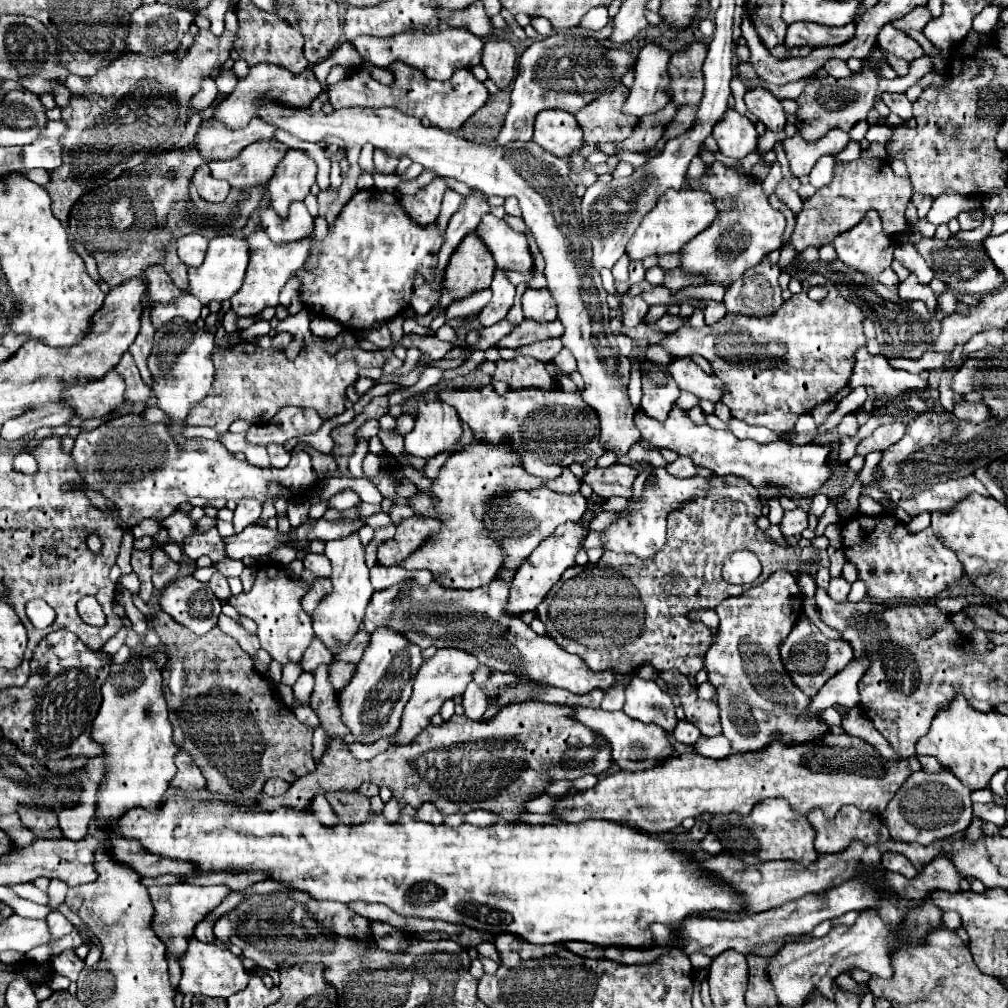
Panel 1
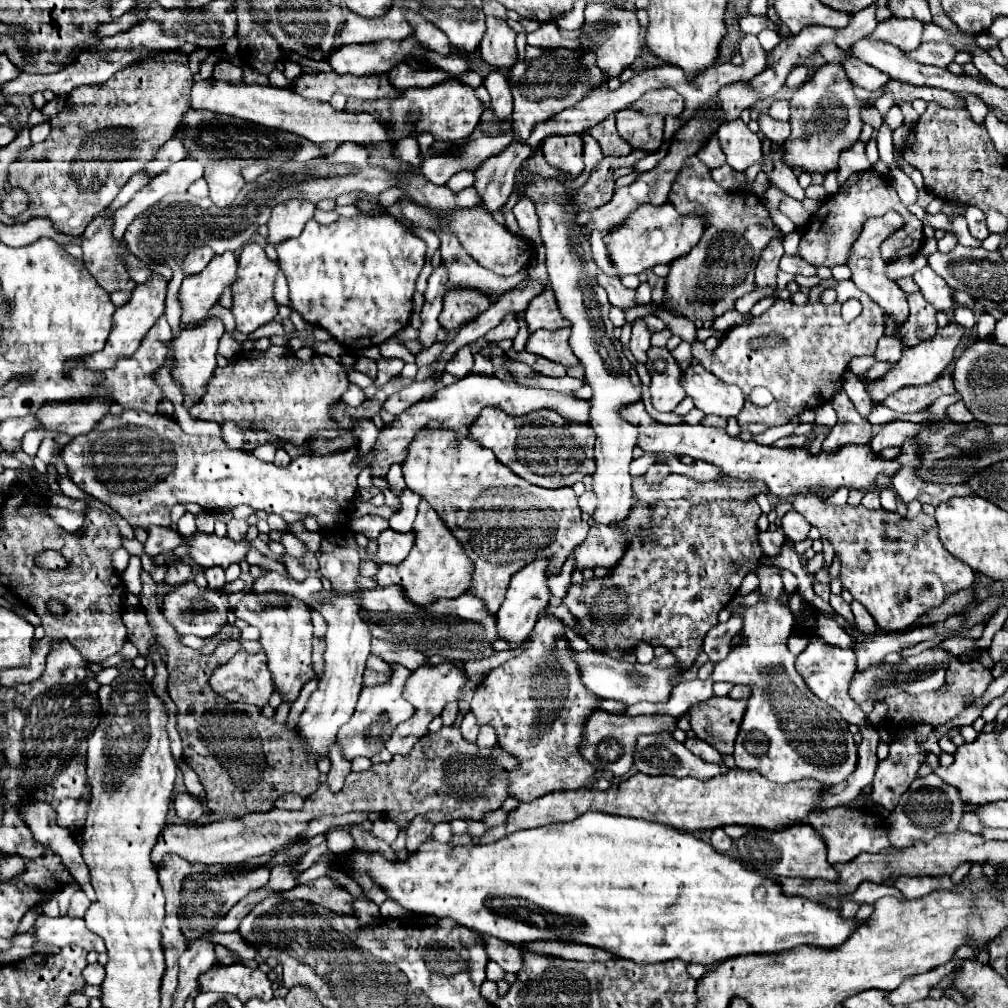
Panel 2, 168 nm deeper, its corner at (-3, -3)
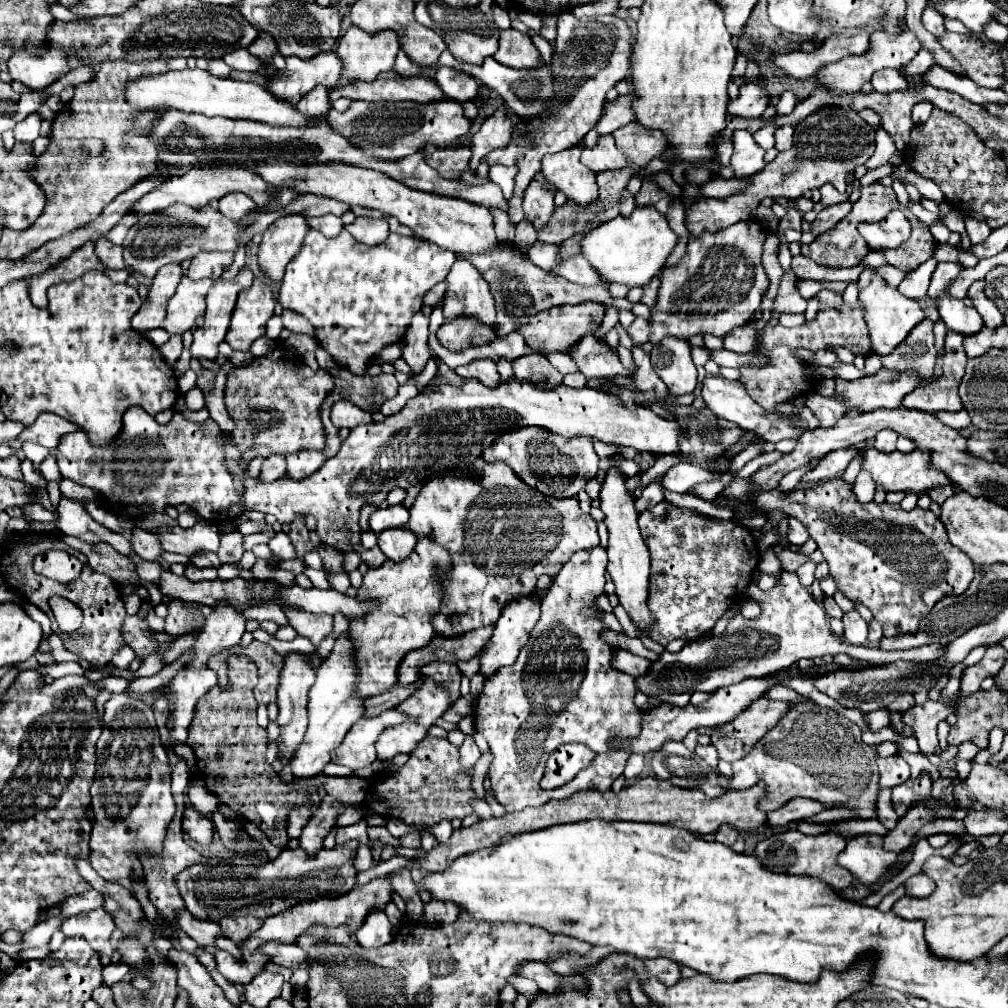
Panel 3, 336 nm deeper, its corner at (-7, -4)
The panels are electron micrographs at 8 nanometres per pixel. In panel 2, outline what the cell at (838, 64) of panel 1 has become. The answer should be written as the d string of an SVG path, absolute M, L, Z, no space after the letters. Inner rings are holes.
M850 57L846 63L844 63L844 69L846 69L846 75L850 81L854 81L858 87L862 89L868 89L868 91L874 91L874 89L880 89L884 87L890 77L882 71L878 71L876 67L856 59L856 57Z

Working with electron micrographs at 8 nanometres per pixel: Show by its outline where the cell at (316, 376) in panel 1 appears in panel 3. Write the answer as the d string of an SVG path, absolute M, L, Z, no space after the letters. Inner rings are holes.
M276 348L268 356L254 358L250 364L230 370L228 372L228 384L226 384L226 410L230 412L232 420L236 422L236 430L232 432L234 442L240 448L256 446L260 450L260 456L268 458L272 454L290 454L298 450L322 450L326 446L326 432L320 420L320 406L326 400L328 392L332 392L332 376L328 376L328 370L312 370L302 360L296 360L296 354L288 348Z

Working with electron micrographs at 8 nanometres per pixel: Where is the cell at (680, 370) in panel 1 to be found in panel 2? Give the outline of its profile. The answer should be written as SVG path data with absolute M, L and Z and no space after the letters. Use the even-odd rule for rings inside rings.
M692 365L684 371L684 391L694 399L696 409L724 419L738 417L746 401L740 387L720 381L702 365Z

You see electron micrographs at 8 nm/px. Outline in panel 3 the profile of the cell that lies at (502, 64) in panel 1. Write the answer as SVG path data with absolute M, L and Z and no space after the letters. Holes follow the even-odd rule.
M498 108L492 116L488 116L484 120L482 128L472 136L472 142L470 142L470 152L472 152L469 163L470 169L465 171L459 180L468 186L481 184L484 180L476 179L476 176L473 175L473 171L480 164L480 158L484 154L488 154L490 150L494 150L494 148L506 146L512 138L512 130L514 130L514 124L512 124L512 120L510 120L510 116L504 108Z

